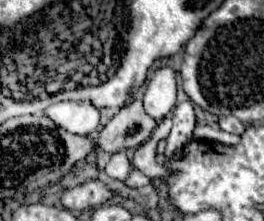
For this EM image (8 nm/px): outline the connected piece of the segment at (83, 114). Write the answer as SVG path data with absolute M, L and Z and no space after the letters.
M58 102L48 106L48 118L74 134L90 134L98 128L100 112L88 102Z

